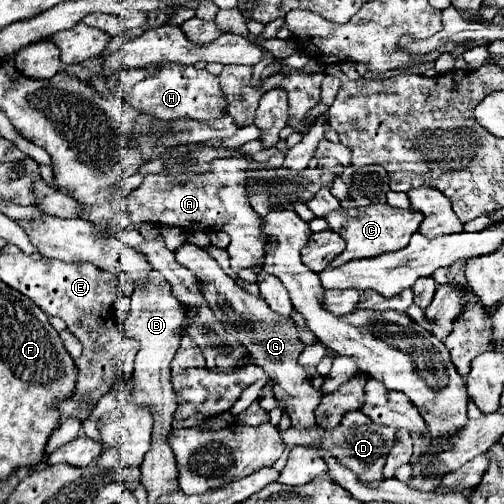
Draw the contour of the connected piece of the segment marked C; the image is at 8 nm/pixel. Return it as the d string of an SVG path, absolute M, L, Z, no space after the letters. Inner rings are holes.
M373 204L369 208L359 208L359 210L331 212L327 216L327 224L347 244L347 248L337 258L331 260L331 266L337 266L337 264L343 264L345 260L375 258L375 256L379 256L383 252L393 252L393 250L405 248L405 244L409 244L411 234L417 232L417 228L421 224L421 212L391 208L387 204Z

